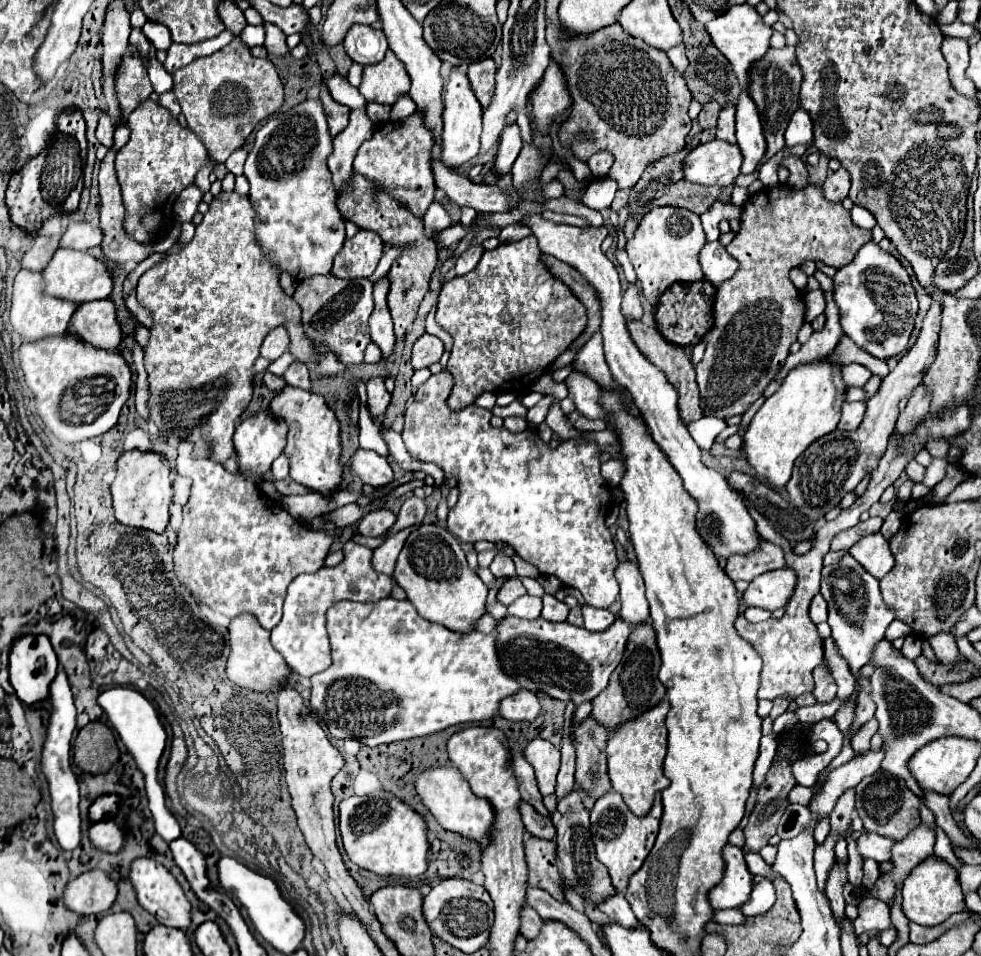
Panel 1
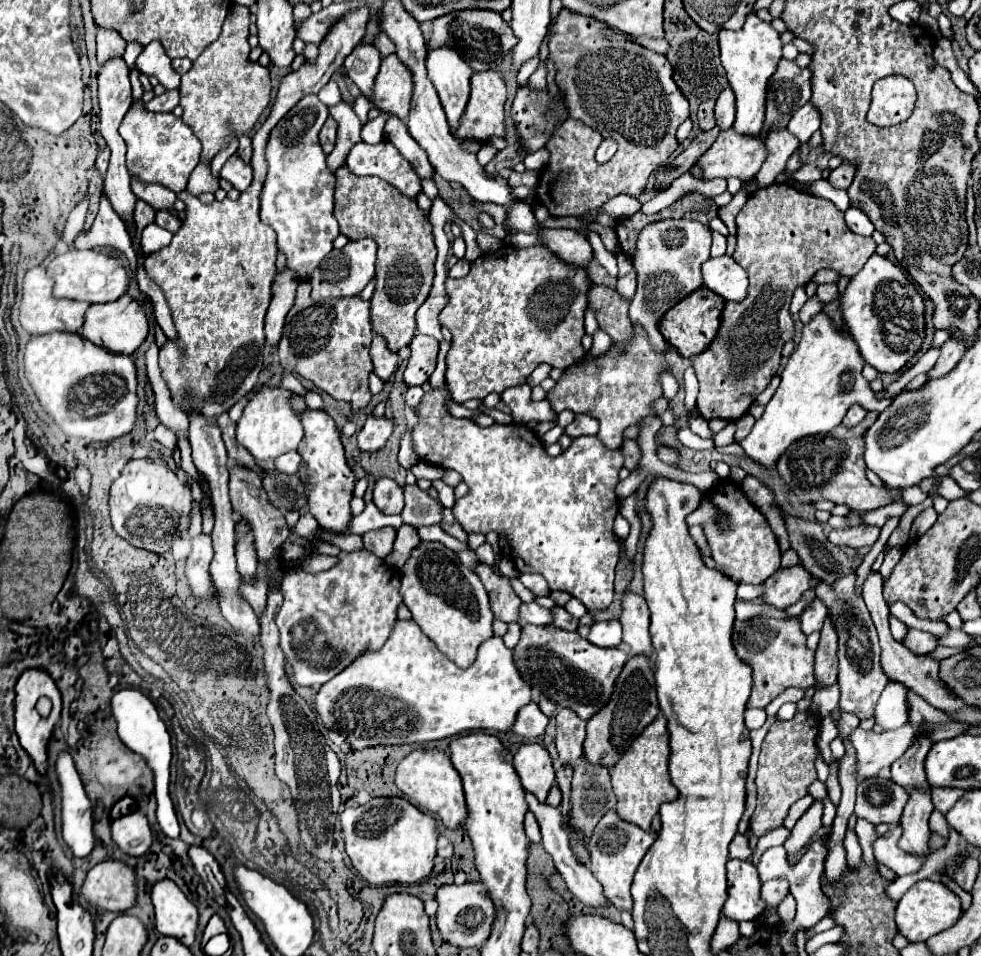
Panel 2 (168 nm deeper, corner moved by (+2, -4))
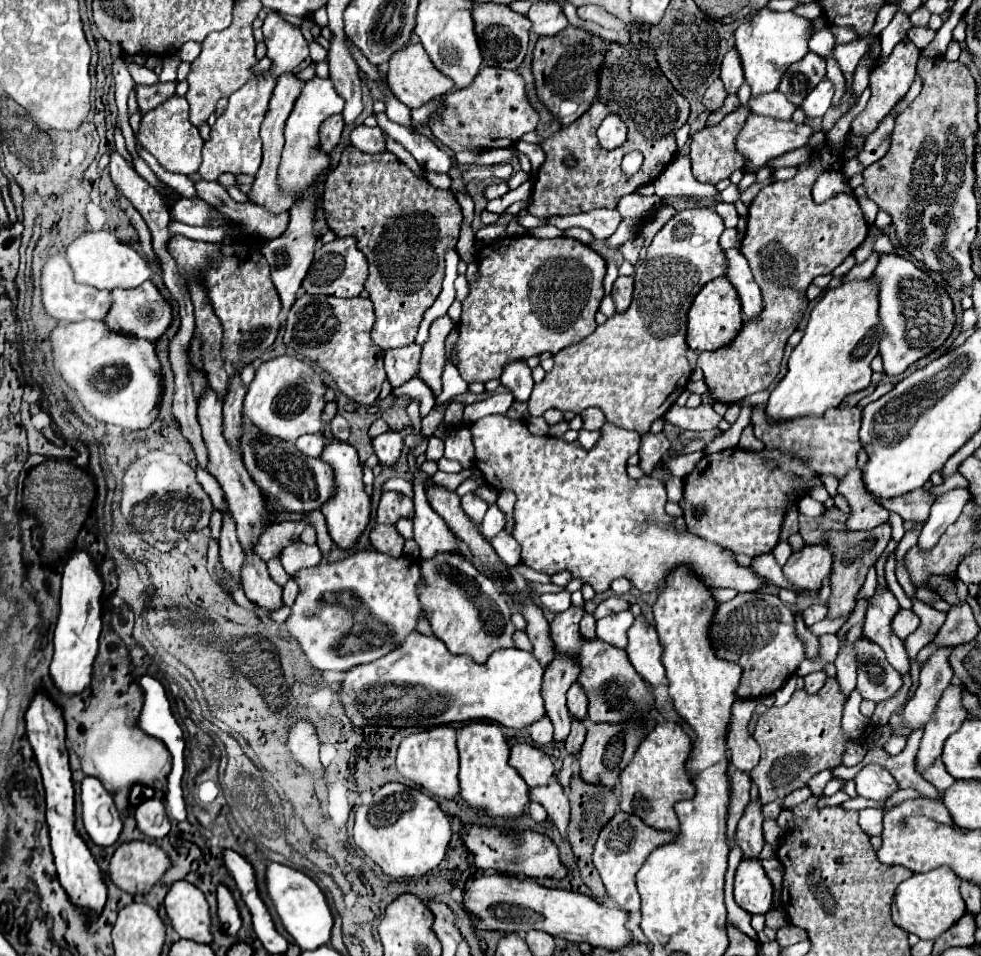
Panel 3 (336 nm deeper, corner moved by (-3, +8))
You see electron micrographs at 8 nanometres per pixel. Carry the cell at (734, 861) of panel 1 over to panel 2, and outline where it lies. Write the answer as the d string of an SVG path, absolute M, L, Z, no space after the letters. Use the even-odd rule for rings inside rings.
M728 861L728 899L722 913L734 921L756 921L766 903L760 897L758 871L750 861Z

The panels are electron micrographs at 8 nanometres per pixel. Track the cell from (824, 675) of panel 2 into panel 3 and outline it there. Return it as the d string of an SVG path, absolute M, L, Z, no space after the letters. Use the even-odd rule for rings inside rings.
M883 523L871 531L825 531L825 545L833 553L833 571L829 575L831 581L831 595L829 595L829 619L841 619L847 617L855 607L855 597L865 581L867 569L875 565L877 557L883 553L891 539L891 525Z

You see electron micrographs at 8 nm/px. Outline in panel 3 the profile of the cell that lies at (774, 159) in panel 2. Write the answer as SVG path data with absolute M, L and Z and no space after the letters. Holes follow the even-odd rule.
M779 91L773 93L765 93L759 97L751 99L751 109L757 115L767 115L773 119L783 119L783 121L791 121L791 115L795 113L795 105L791 101L787 101L787 97Z

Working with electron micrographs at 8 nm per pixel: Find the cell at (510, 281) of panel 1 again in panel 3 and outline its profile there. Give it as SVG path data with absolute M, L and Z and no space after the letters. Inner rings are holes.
M507 235L495 243L487 243L479 251L477 265L477 279L469 283L469 295L463 299L457 339L457 369L467 383L487 383L491 379L499 379L507 363L529 359L545 351L555 355L561 349L583 341L595 331L595 313L603 299L601 281L605 277L605 261L579 239L537 239L533 235Z

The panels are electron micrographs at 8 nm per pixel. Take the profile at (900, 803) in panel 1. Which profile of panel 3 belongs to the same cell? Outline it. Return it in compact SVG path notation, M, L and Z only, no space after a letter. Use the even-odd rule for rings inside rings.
M879 765L863 767L855 777L855 785L857 785L857 793L871 801L889 799L895 791L899 791L895 777Z

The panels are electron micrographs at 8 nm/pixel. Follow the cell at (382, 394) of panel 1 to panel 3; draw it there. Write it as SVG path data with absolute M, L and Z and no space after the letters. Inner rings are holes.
M387 429L385 433L373 437L371 445L373 445L373 451L383 465L393 465L403 449L403 437L395 429Z

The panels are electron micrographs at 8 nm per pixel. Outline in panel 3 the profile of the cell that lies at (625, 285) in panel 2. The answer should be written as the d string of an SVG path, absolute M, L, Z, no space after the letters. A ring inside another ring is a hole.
M641 237L629 239L629 241L621 247L621 253L623 253L625 261L629 261L631 265L637 265L637 263L639 263L639 251L641 251L641 245L643 245L643 239L641 239Z

